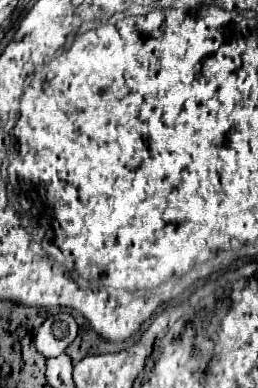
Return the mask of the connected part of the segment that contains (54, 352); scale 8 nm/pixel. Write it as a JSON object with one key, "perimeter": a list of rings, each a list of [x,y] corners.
{"perimeter":[[[66,311],[48,315],[36,333],[36,349],[44,357],[58,357],[76,339],[78,323]]]}

